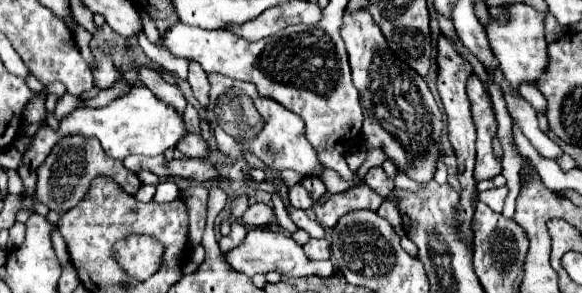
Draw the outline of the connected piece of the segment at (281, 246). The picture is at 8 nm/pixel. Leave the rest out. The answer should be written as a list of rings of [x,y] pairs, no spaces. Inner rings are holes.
[[[249,229],[241,247],[237,247],[237,251],[225,255],[225,259],[235,271],[245,273],[247,277],[253,277],[255,273],[267,273],[267,271],[277,271],[277,273],[287,275],[287,277],[309,277],[309,275],[329,277],[335,272],[330,260],[315,261],[309,259],[303,253],[303,247],[297,245],[291,237],[287,237],[279,231],[269,231],[269,229],[263,229],[263,231],[261,229]]]

